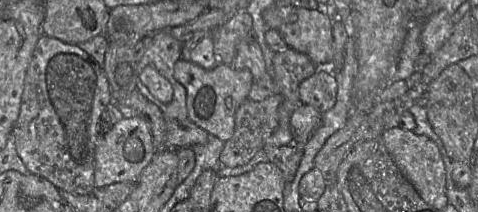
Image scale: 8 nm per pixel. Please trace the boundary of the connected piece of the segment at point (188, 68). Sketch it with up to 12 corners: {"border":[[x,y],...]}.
{"border":[[180,58],[188,119],[222,141],[254,82],[248,69]]}

